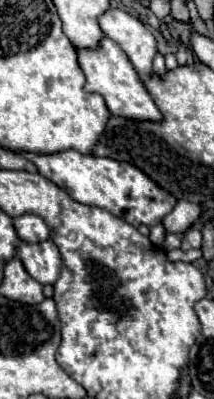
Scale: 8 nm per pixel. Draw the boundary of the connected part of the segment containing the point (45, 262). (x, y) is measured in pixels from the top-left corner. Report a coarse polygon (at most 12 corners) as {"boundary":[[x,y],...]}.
{"boundary":[[51,239],[21,241],[17,257],[41,285],[53,285],[61,255]]}

